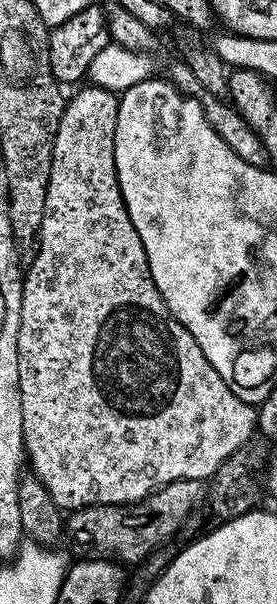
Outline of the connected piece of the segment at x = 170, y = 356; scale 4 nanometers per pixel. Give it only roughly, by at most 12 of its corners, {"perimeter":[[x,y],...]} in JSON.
{"perimeter":[[67,100],[20,306],[54,504],[205,482],[256,433]]}

